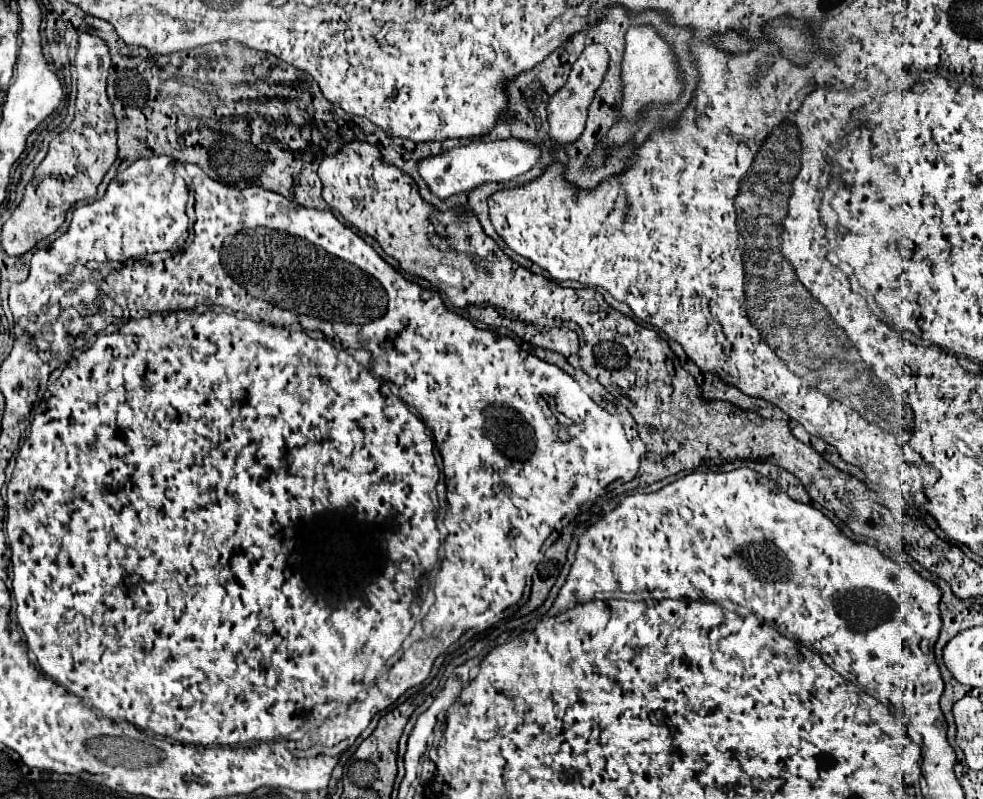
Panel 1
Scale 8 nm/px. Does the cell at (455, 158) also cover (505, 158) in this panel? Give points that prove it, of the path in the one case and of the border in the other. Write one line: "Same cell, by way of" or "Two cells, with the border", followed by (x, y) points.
Same cell, by way of (489, 161), (500, 163)

